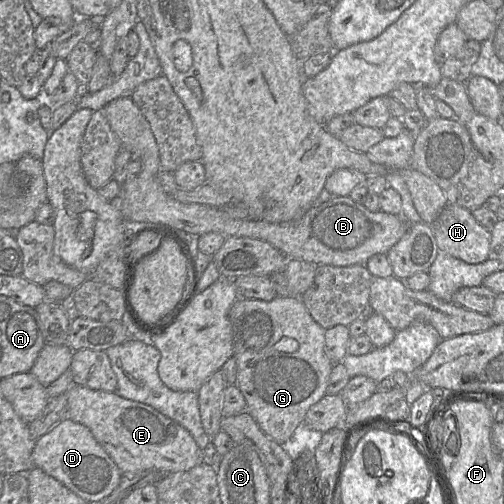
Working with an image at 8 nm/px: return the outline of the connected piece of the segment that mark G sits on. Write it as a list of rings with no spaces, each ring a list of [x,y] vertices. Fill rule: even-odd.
[[[276,297],[271,301],[238,298],[229,311],[234,358],[237,366],[235,385],[242,392],[246,410],[260,429],[278,444],[286,442],[304,420],[309,408],[326,395],[333,363],[325,352],[325,330],[310,315],[300,297]]]

